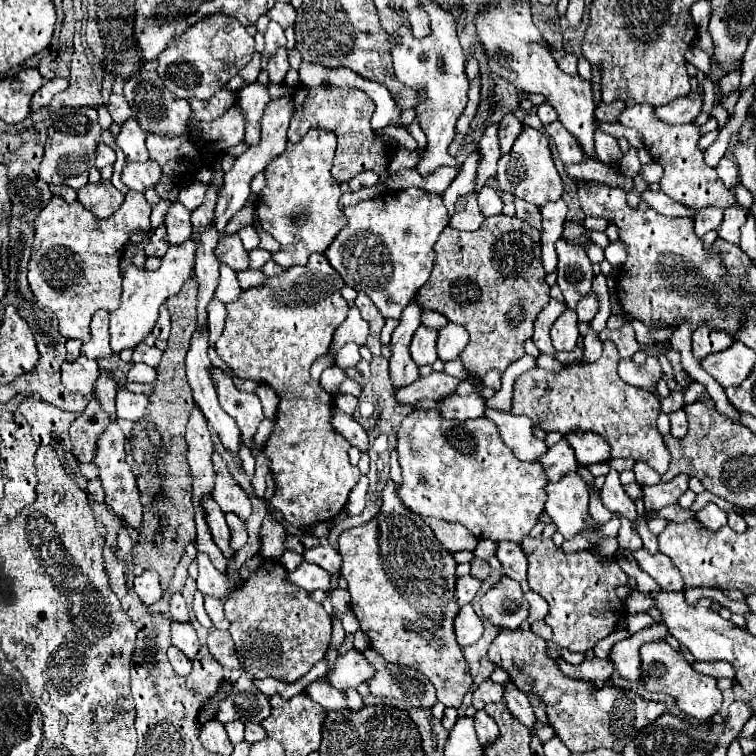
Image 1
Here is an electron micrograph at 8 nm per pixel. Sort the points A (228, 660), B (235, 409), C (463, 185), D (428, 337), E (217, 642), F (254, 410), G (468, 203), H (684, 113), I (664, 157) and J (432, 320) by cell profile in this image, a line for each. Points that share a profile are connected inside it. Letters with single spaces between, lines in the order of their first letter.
A E
B F
C
D
G
H
I
J

